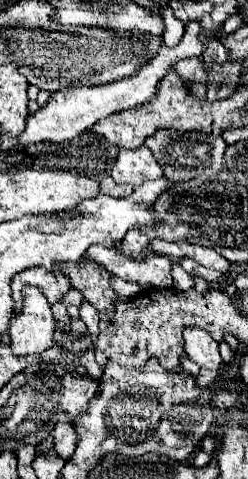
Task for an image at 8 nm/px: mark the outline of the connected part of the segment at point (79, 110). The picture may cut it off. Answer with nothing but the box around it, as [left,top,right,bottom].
[29,23,219,143]

